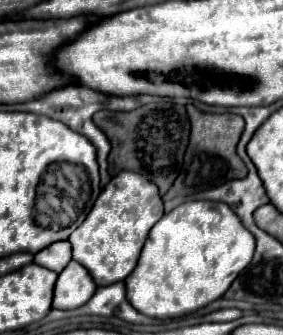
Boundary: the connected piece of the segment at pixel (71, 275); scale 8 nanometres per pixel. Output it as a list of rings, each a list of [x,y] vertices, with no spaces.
[[[72,260],[58,274],[52,308],[58,308],[58,310],[78,308],[78,306],[86,304],[94,292],[96,292],[96,284],[90,278],[90,274],[86,272],[86,268],[82,264],[78,264],[76,260]]]

